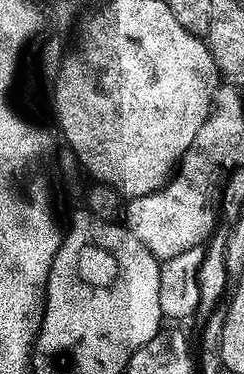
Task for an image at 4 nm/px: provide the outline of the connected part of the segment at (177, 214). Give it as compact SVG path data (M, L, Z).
M160 189L149 195L130 198L125 205L125 228L156 259L165 262L173 259L173 255L181 255L181 251L203 245L215 233L217 203L211 197L159 197L159 194Z

